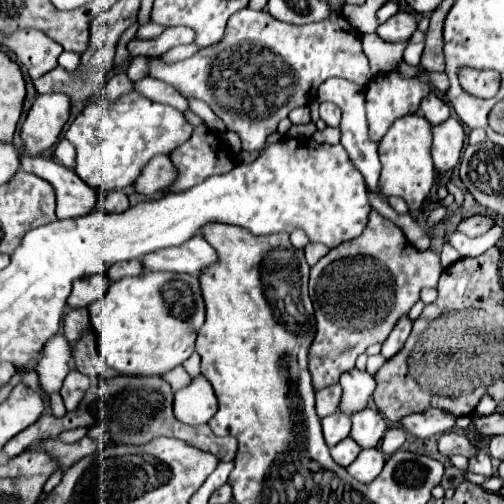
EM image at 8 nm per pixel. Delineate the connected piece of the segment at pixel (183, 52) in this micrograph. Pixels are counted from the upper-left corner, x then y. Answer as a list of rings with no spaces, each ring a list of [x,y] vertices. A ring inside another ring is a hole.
[[[192,44],[190,46],[176,46],[176,48],[172,48],[172,50],[156,56],[156,58],[160,62],[164,62],[164,64],[174,64],[174,62],[180,62],[180,60],[186,60],[186,58],[194,56],[196,52],[198,52],[198,48],[192,46]]]

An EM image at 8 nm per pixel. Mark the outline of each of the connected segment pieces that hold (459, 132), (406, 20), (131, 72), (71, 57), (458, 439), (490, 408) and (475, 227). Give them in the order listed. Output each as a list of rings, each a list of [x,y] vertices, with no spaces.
[[[448,118],[446,122],[432,126],[434,132],[434,168],[438,172],[452,170],[462,154],[464,146],[464,128],[456,118]]]
[[[396,12],[378,28],[378,36],[386,42],[406,42],[416,32],[416,18],[410,12]]]
[[[136,56],[136,58],[132,58],[132,62],[130,62],[128,70],[126,70],[128,78],[130,78],[132,82],[136,82],[136,80],[140,80],[140,78],[146,78],[152,60],[154,60],[152,56]]]
[[[62,52],[60,58],[58,58],[58,64],[68,70],[68,72],[74,72],[78,66],[80,66],[80,54],[78,52]]]
[[[456,432],[442,434],[440,440],[438,440],[438,450],[440,450],[440,454],[444,454],[444,456],[450,456],[450,454],[472,456],[472,454],[476,452],[474,446],[470,444],[470,440],[468,440],[464,434],[456,434]]]
[[[484,394],[484,396],[480,398],[476,410],[474,410],[474,416],[486,416],[486,414],[492,414],[492,412],[496,412],[496,406],[498,406],[496,400],[494,400],[490,394]]]
[[[470,216],[470,218],[462,220],[462,222],[456,226],[456,230],[462,232],[462,234],[466,234],[466,236],[470,236],[470,238],[476,238],[476,236],[486,234],[492,226],[494,226],[494,222],[492,222],[492,218],[488,218],[488,216]]]

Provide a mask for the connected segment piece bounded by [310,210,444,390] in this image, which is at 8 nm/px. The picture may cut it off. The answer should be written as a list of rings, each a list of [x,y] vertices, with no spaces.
[[[376,210],[370,212],[368,224],[364,232],[356,240],[348,240],[348,244],[340,244],[328,252],[328,256],[320,258],[316,266],[310,270],[310,298],[316,314],[316,338],[310,348],[310,374],[316,390],[336,384],[340,374],[354,368],[356,358],[376,342],[384,342],[404,314],[420,298],[422,288],[434,288],[442,274],[438,254],[426,250],[418,252],[404,236],[404,232],[390,220],[382,218]]]

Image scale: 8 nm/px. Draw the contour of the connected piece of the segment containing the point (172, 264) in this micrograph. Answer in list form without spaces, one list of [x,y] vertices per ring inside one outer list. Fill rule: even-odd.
[[[194,236],[188,242],[164,250],[150,252],[142,264],[148,270],[166,270],[178,274],[198,274],[218,260],[216,250],[202,238]]]

